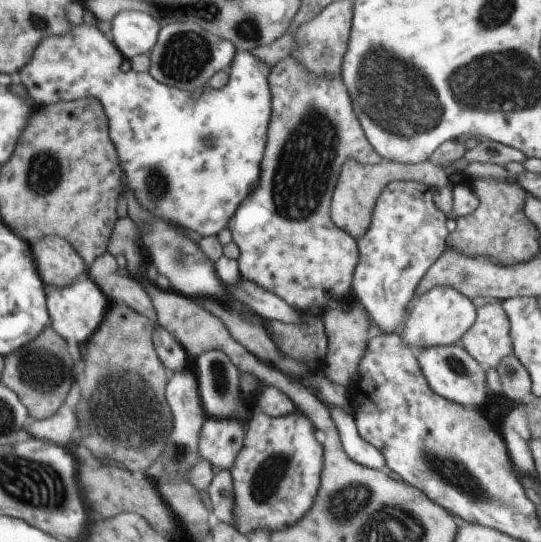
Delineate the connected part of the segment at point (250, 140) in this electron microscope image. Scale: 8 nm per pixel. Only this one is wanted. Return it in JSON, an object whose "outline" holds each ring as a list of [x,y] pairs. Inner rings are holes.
{"outline":[[[84,22],[83,24],[75,24],[73,32],[67,32],[63,36],[49,36],[41,42],[41,46],[37,48],[33,60],[27,64],[27,68],[21,70],[21,78],[23,84],[27,86],[29,96],[36,100],[37,107],[47,107],[53,103],[60,103],[63,101],[76,101],[77,99],[86,99],[93,97],[99,99],[104,106],[105,112],[108,116],[109,122],[113,124],[111,130],[111,140],[117,144],[117,152],[123,164],[123,170],[127,174],[127,184],[131,186],[131,190],[135,192],[137,202],[149,210],[157,220],[163,223],[169,222],[171,225],[189,230],[189,233],[196,233],[197,236],[215,236],[219,230],[225,228],[227,220],[235,212],[249,193],[257,188],[258,178],[260,175],[260,162],[263,156],[263,144],[265,144],[265,130],[270,119],[270,100],[271,93],[268,87],[268,74],[270,66],[257,57],[254,57],[249,51],[236,51],[230,65],[227,68],[228,82],[223,88],[212,89],[208,84],[194,89],[193,91],[182,91],[176,88],[171,88],[168,85],[159,84],[159,81],[150,73],[150,71],[140,73],[132,70],[123,72],[121,64],[123,64],[124,56],[122,52],[116,47],[116,44],[111,40],[111,36],[105,34],[97,24],[90,24]]]}

